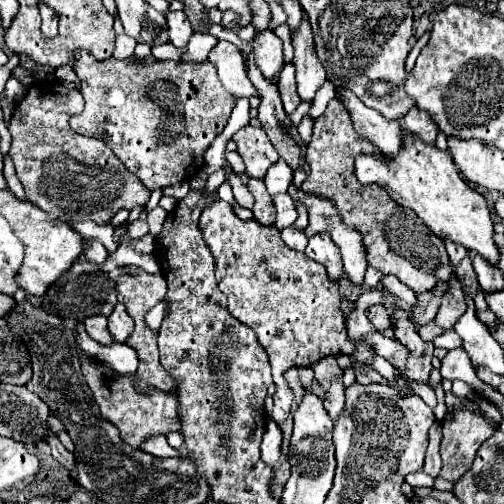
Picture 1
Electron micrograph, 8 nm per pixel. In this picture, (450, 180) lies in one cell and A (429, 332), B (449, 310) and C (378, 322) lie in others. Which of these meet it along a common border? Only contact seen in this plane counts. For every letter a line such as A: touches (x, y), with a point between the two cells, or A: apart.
A: apart
B: touches (390, 195)
C: apart

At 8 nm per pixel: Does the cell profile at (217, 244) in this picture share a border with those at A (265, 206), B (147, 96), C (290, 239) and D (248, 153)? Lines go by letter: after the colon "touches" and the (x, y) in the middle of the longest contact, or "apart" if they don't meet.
A: touches (261, 223)
B: apart
C: touches (286, 244)
D: apart

